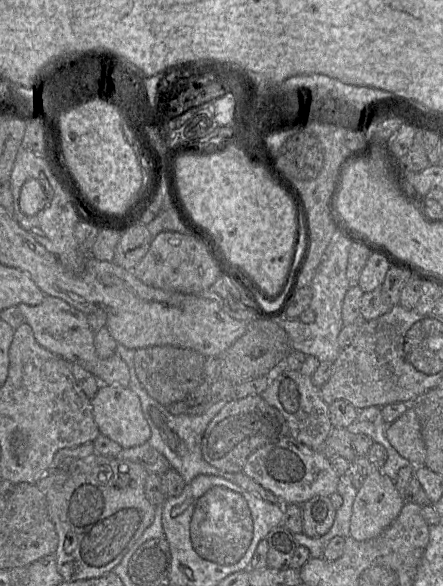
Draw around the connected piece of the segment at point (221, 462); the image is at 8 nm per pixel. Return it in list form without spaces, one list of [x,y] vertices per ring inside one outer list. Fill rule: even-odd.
[[[248,395],[227,401],[207,425],[200,448],[203,459],[211,466],[226,473],[238,473],[253,452],[288,435],[289,428],[283,415],[261,395]]]

